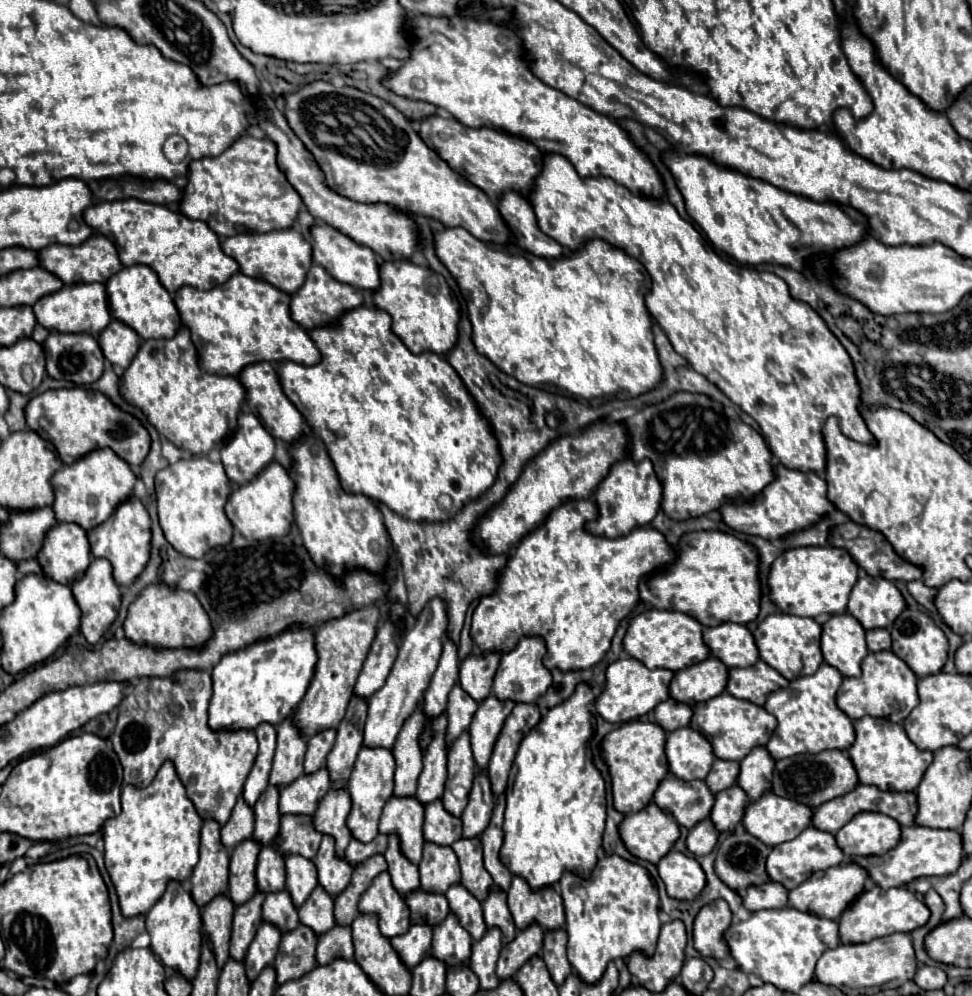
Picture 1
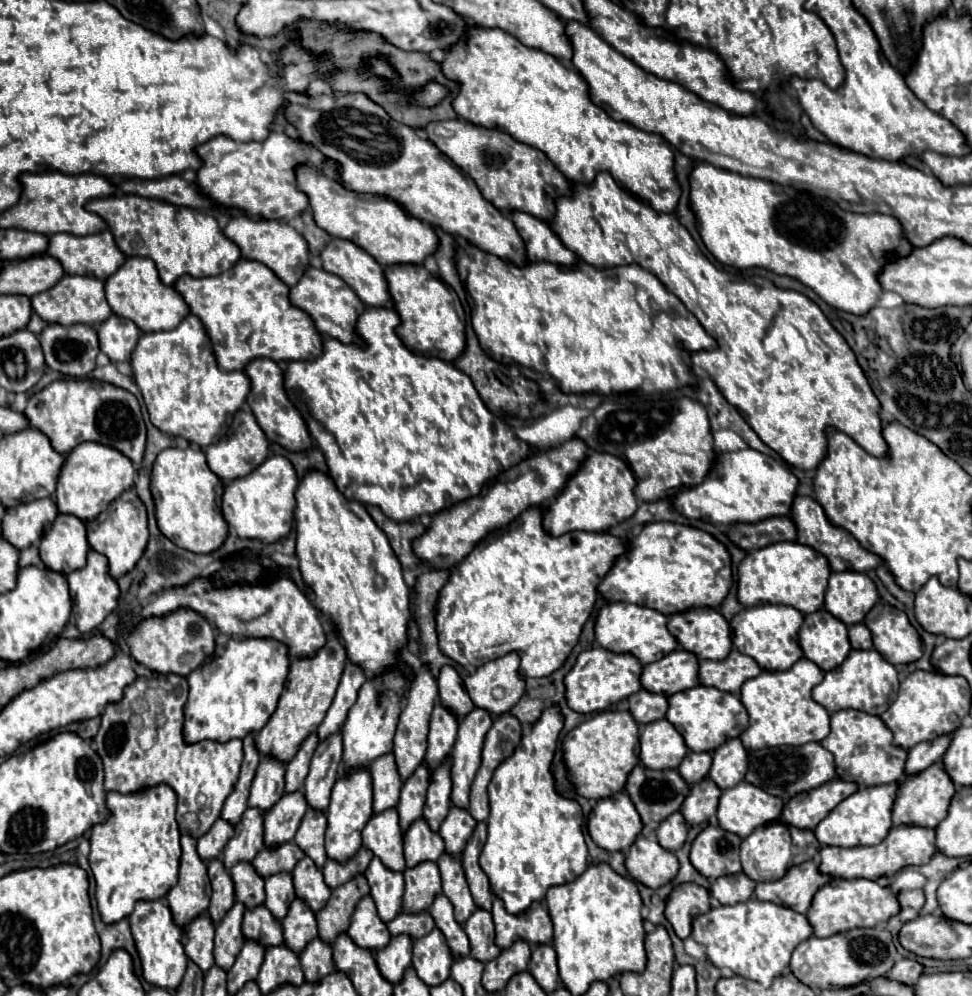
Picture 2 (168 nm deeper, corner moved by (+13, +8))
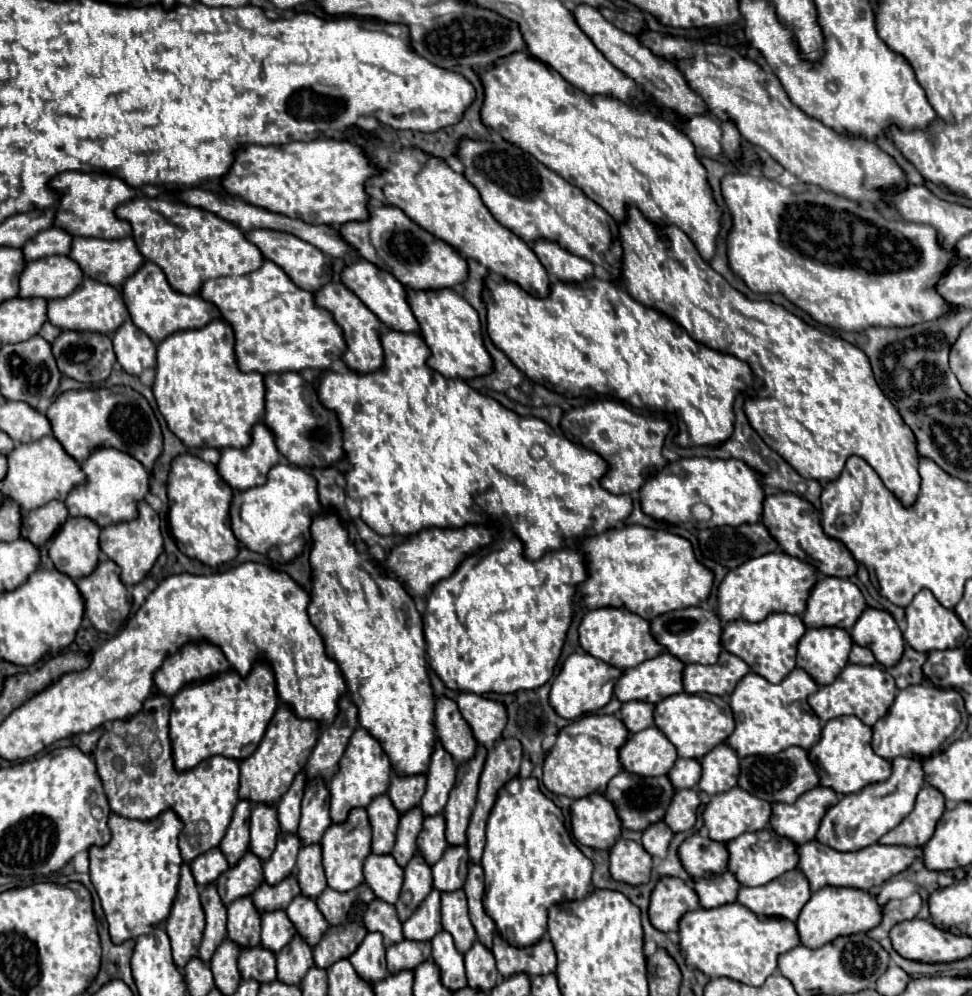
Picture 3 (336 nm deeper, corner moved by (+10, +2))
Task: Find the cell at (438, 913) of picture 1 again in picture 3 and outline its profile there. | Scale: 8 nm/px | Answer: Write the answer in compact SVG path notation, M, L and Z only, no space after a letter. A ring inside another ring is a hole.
M402 940L386 950L386 962L390 972L404 972L404 968L414 970L424 960L430 960L430 942Z

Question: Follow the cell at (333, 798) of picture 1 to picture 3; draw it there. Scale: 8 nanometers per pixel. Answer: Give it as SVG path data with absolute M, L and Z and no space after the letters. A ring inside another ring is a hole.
M302 846L296 862L296 880L300 884L302 896L316 900L320 892L326 888L326 878L324 878L324 868L322 868L322 856L320 856L320 846Z

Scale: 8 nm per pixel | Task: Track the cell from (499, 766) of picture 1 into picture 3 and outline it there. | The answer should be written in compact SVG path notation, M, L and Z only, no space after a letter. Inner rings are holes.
M502 738L496 742L496 748L492 748L486 756L486 762L484 762L484 768L482 768L482 774L480 774L480 784L478 784L478 802L476 802L476 808L472 812L472 818L470 818L470 826L468 826L468 832L466 832L466 844L468 844L468 856L470 856L470 862L478 864L480 862L480 856L482 856L482 850L484 850L484 840L486 840L486 820L488 820L488 814L496 802L496 796L498 796L498 790L512 778L518 776L518 770L520 770L520 760L522 760L522 744L516 740L516 738Z

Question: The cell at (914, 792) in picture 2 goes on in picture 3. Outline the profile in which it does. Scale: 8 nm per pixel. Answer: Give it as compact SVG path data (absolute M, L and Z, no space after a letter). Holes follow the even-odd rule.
M926 784L916 796L914 810L896 828L886 832L878 842L890 846L924 846L932 838L942 812L944 796L936 788Z

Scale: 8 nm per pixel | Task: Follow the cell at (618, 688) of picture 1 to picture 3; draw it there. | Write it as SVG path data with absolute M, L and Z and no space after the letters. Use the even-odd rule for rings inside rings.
M586 652L570 654L564 660L558 676L552 682L548 702L552 704L552 708L558 716L562 716L566 720L576 720L582 714L596 712L602 706L606 706L614 698L614 684L620 676L622 676L622 670L618 670L618 668L614 668L614 666L610 666L610 664L590 656Z

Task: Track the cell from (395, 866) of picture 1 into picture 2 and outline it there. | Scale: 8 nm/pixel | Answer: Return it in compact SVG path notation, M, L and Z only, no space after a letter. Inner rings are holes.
M373 856L367 872L367 882L371 886L371 896L375 900L379 918L389 922L401 910L401 896L403 896L403 874L389 870L377 856Z

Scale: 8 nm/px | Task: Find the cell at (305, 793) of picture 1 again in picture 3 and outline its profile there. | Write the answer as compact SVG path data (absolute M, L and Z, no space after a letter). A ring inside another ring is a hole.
M294 834L278 836L274 854L270 856L270 860L264 862L264 880L268 880L268 884L278 884L280 880L284 880L284 876L290 876L294 872L294 864L296 864L300 846L302 844L298 836Z

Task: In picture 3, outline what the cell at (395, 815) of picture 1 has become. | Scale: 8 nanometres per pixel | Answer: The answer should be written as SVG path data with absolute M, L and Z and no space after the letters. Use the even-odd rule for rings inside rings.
M370 854L364 862L364 882L372 888L376 898L394 904L404 882L404 870L392 856Z

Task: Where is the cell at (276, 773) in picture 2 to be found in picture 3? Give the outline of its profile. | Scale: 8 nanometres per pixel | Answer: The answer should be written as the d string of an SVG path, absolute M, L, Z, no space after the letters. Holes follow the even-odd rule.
M254 804L250 816L250 848L260 856L260 860L268 860L272 856L272 848L276 848L278 836L278 818L276 808L268 804Z

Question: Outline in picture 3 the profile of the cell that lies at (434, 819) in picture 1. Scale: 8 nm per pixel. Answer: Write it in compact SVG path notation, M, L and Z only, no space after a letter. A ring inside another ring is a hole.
M416 854L404 868L404 884L400 898L396 902L398 918L402 922L408 920L408 916L412 916L412 912L420 906L420 902L428 896L430 890L432 890L432 870L424 862L424 858Z

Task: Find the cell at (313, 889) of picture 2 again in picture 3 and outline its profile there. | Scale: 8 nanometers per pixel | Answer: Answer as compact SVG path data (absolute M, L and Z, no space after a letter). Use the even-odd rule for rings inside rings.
M302 894L296 896L286 908L286 916L292 920L298 936L308 946L316 946L320 942L320 936L324 936L324 932L328 930L328 922L316 908L316 902Z

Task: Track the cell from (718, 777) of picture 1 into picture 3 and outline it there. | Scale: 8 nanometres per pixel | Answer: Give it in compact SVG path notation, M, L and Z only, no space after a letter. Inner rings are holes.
M678 758L676 764L672 766L672 770L668 772L668 778L676 790L696 788L700 782L700 762Z

